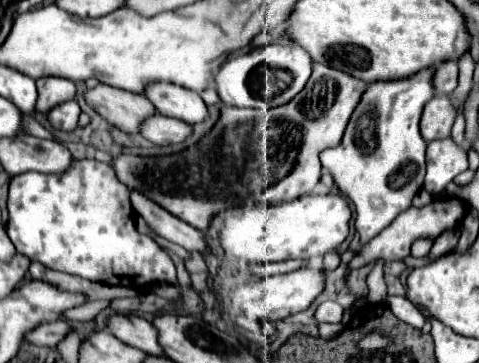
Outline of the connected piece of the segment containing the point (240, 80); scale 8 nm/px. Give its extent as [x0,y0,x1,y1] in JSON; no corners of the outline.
[214,44,312,108]

